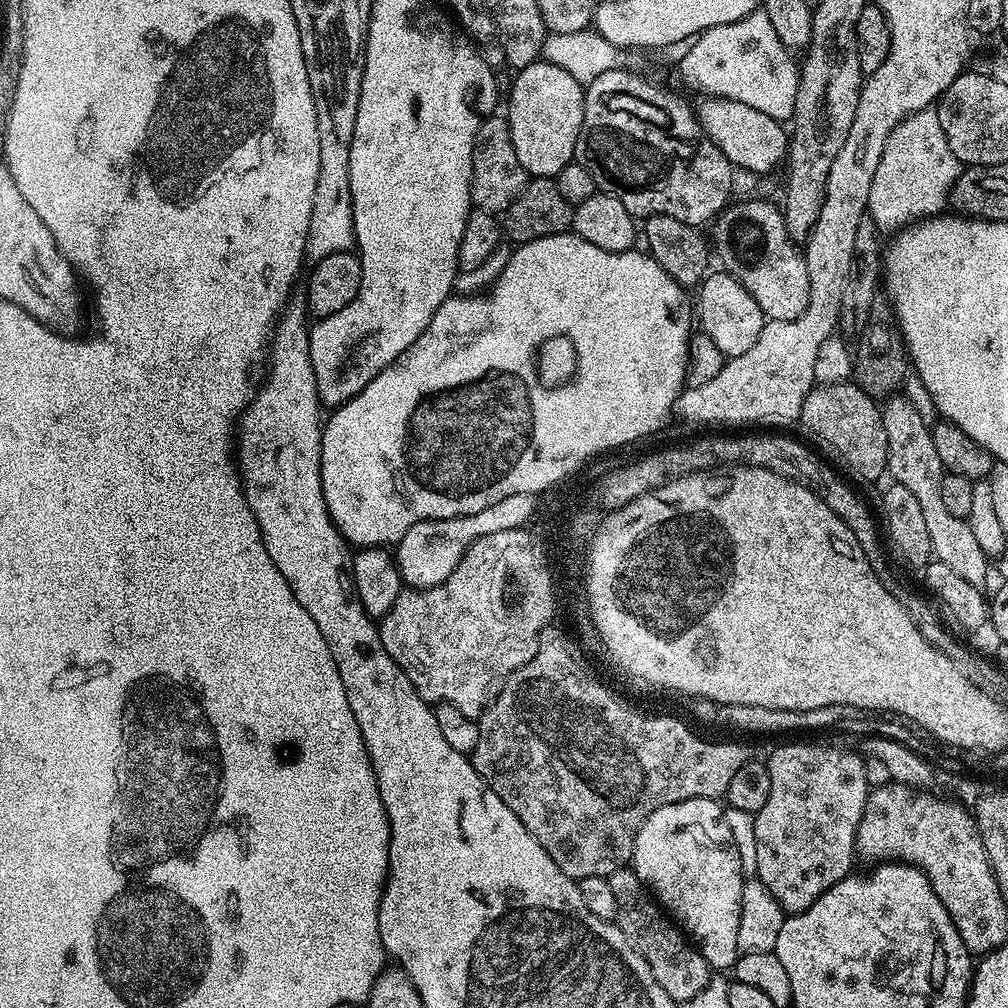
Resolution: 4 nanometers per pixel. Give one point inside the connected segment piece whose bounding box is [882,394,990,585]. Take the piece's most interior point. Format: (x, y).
(912, 461)

